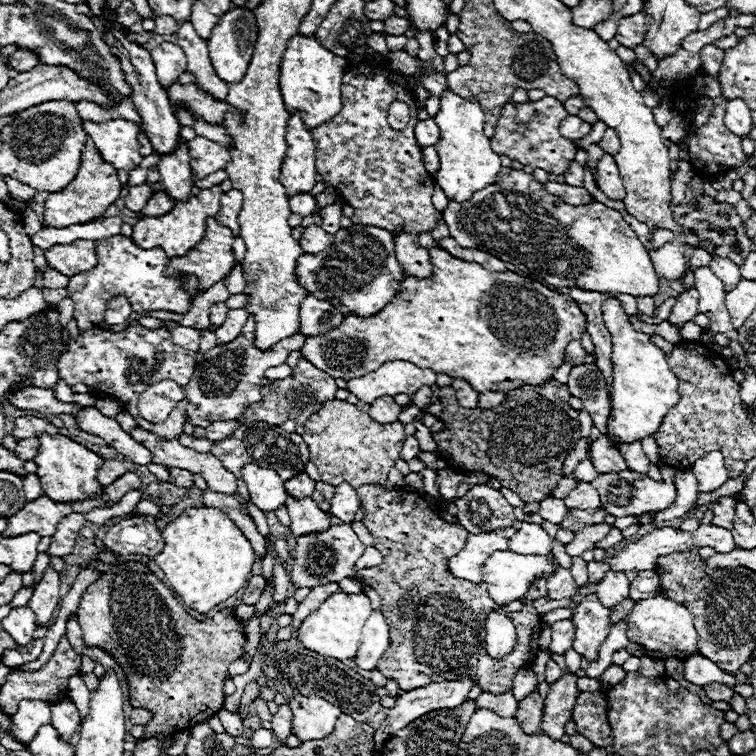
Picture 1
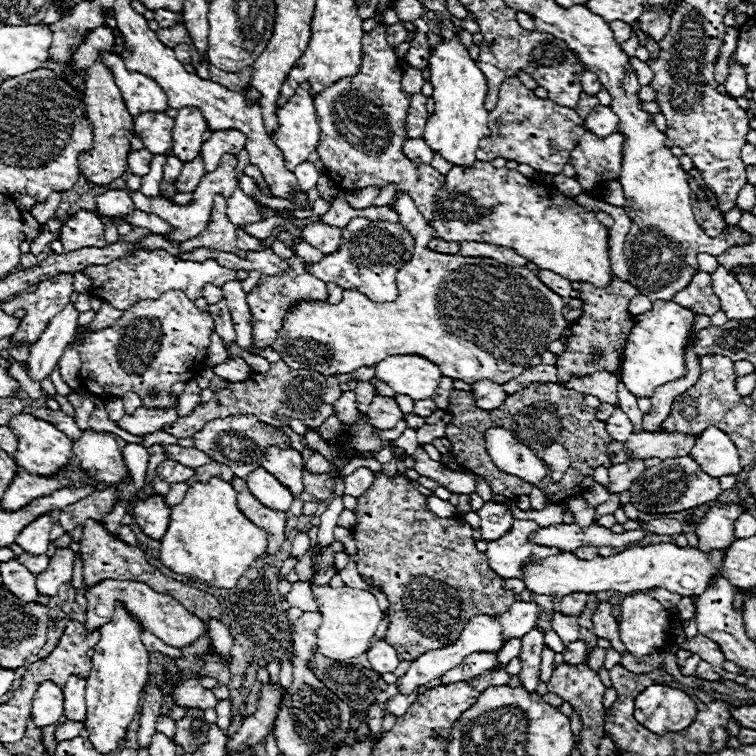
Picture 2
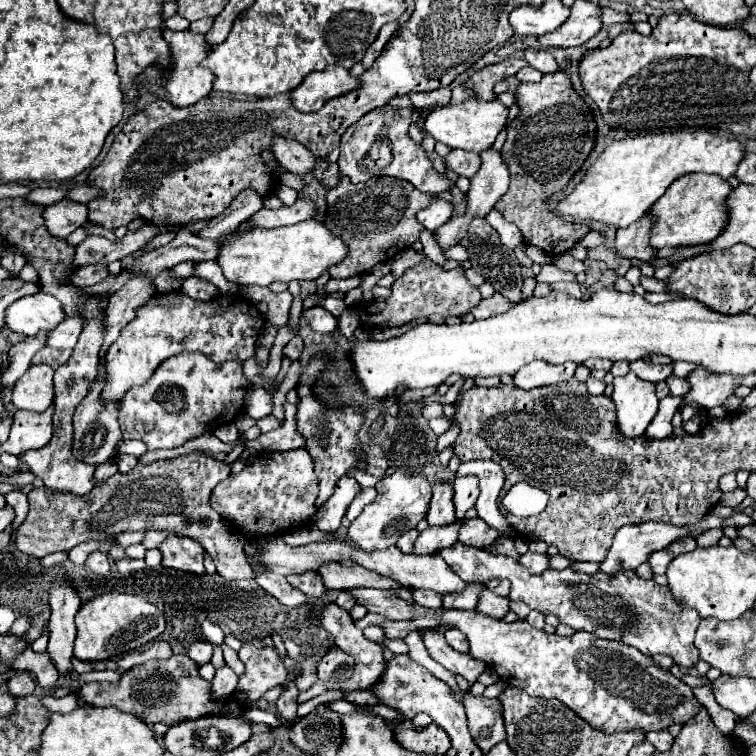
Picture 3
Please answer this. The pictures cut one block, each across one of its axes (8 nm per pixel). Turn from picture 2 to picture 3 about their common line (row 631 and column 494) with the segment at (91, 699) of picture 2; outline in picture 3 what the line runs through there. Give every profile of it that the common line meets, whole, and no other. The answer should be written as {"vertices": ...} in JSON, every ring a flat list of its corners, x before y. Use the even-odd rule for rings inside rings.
{"vertices":[[468,100,458,106,442,106,436,108,424,122,426,130,434,136,434,140,450,146,450,148,460,148,460,150,472,150,472,152,482,152,488,150,498,132,504,128,508,116,508,108,500,100,484,102,484,100]]}

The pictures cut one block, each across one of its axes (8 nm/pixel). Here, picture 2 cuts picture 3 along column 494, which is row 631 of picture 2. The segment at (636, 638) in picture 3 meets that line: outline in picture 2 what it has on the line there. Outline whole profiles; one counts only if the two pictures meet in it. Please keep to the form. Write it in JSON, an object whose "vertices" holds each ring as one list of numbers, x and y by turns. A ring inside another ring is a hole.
{"vertices":[[560,612,552,614,552,630,562,638,562,642,568,646,578,640,578,618,576,616,564,616]]}

